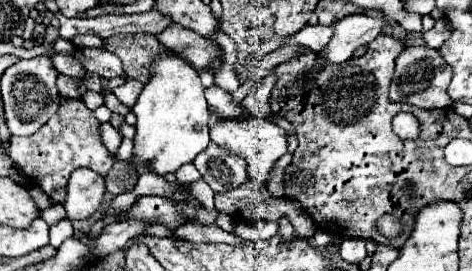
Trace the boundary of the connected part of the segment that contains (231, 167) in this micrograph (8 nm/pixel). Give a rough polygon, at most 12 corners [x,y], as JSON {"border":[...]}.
{"border":[[213,141],[193,165],[215,193],[247,181],[245,161]]}

